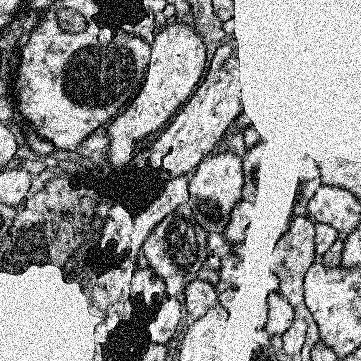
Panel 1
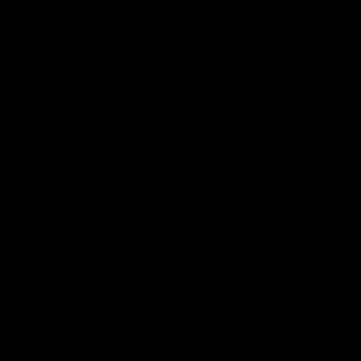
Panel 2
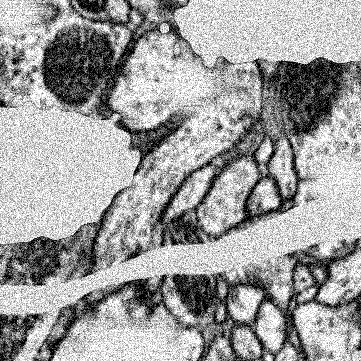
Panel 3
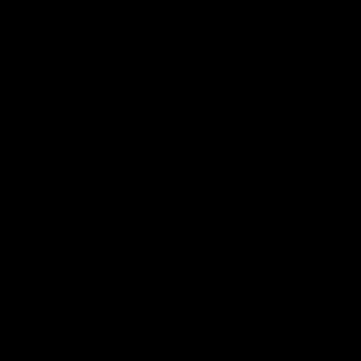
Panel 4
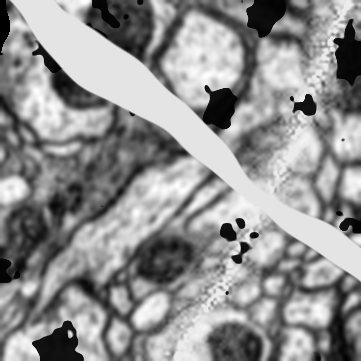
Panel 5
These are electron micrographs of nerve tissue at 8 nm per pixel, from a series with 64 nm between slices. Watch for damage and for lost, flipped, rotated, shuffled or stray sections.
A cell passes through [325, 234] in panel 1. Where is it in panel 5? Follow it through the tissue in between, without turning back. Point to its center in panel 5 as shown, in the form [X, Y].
[297, 249]

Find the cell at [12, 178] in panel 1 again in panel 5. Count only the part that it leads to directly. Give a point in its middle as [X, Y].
[11, 191]

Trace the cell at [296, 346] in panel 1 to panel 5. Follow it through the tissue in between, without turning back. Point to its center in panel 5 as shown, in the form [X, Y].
[266, 310]

